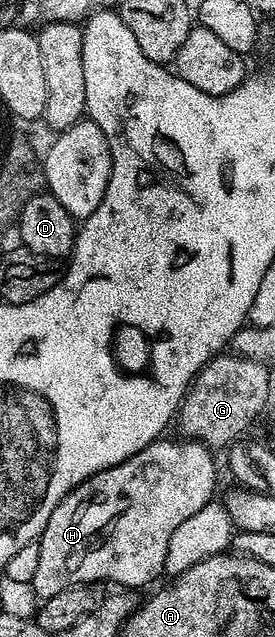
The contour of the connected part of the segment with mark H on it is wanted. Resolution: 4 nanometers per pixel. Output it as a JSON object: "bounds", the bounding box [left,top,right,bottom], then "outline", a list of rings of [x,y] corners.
{"bounds":[31,438,217,600],"outline":[[[169,438],[148,443],[127,461],[91,476],[63,497],[55,513],[51,513],[39,540],[39,566],[31,584],[32,594],[34,591],[38,600],[49,599],[70,583],[104,581],[106,584],[118,583],[116,586],[121,589],[138,589],[147,586],[152,579],[162,577],[171,535],[187,517],[214,502],[213,490],[217,487],[214,452],[204,443]]]}

